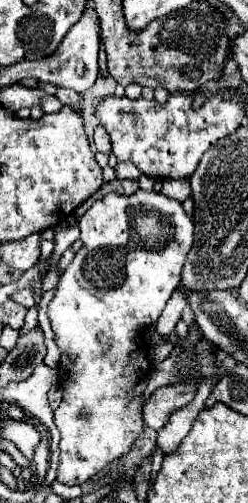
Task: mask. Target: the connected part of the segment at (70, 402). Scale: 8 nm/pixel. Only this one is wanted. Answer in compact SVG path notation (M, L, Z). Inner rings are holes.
M137 190L131 196L107 194L97 200L77 222L83 248L61 276L59 288L47 306L47 318L61 350L59 388L63 400L55 410L55 426L61 432L61 464L57 480L83 484L111 460L123 456L143 430L141 406L143 390L151 374L147 346L139 340L141 332L157 322L169 296L181 282L181 268L193 244L193 222L181 202L157 192Z

